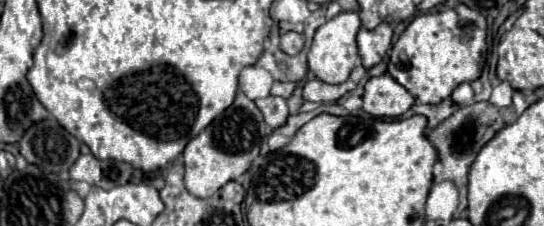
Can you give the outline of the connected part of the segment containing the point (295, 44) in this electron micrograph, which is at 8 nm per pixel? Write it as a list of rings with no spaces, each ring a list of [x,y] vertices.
[[[285,32],[281,36],[281,50],[287,54],[297,54],[303,48],[303,34],[297,32]]]

